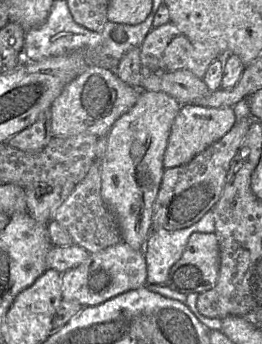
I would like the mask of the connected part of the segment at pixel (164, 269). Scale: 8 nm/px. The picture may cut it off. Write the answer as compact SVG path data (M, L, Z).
M209 210L195 224L175 231L151 230L144 247L147 284L165 284L171 267L180 259L193 233L214 233L215 221Z

